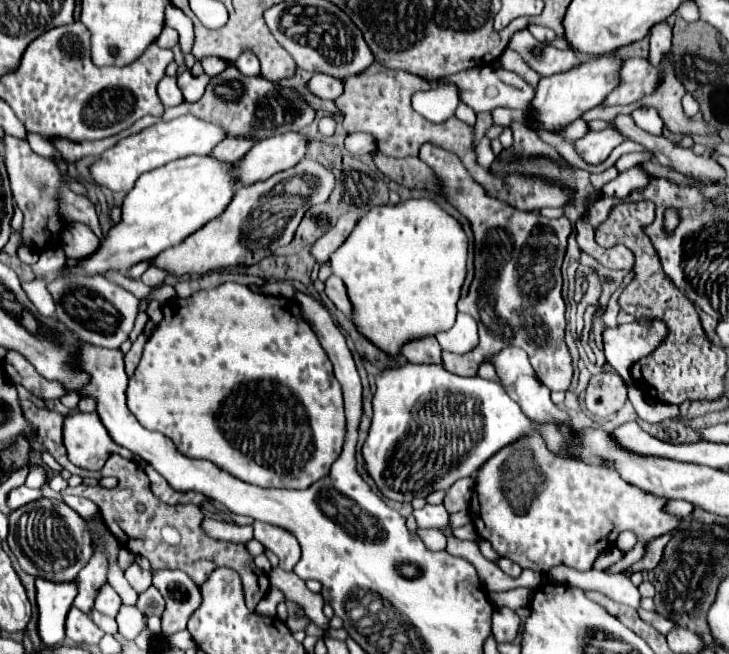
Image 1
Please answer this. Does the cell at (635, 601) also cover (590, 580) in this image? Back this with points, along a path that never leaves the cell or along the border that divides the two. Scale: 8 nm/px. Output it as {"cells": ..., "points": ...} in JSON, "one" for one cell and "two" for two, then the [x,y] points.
{"cells":"one","points":[[614,583]]}

